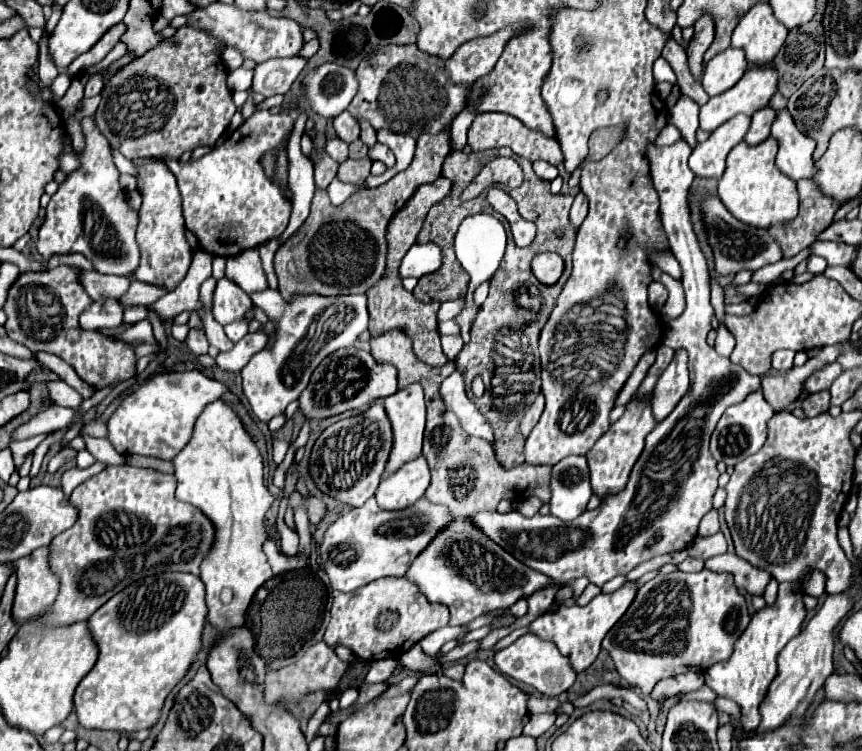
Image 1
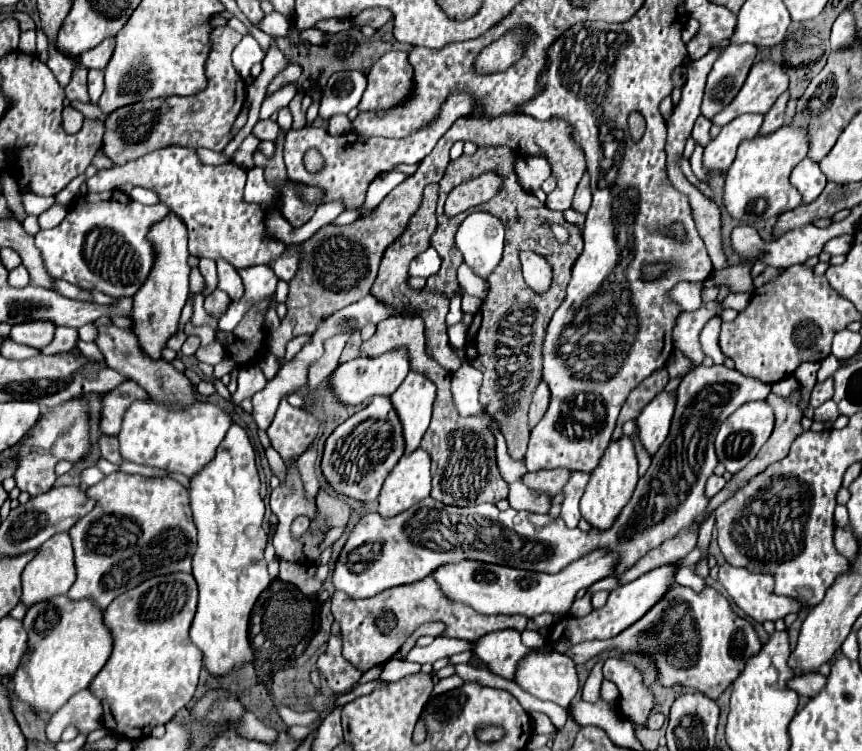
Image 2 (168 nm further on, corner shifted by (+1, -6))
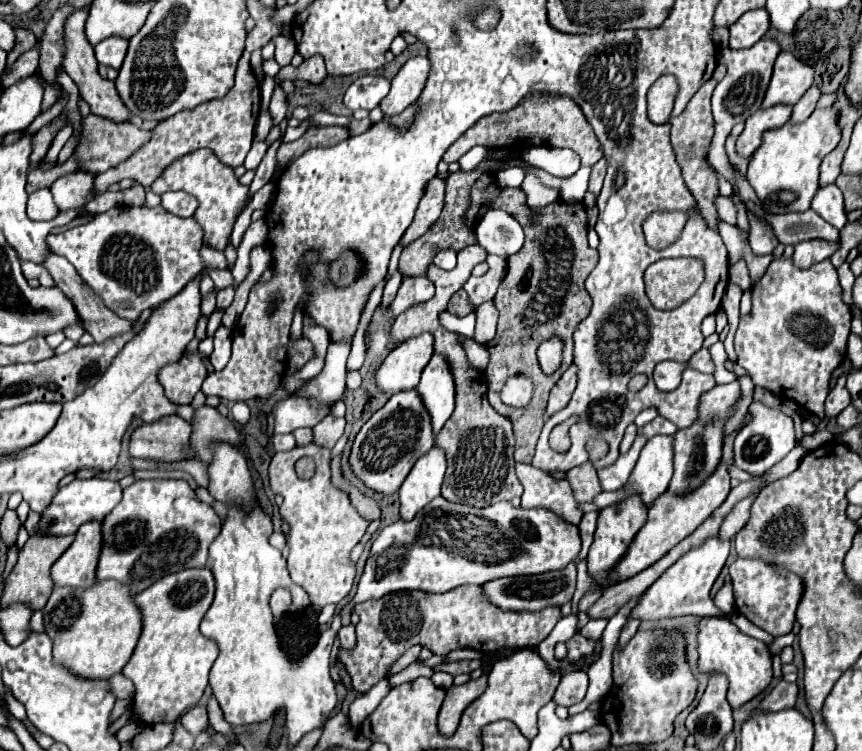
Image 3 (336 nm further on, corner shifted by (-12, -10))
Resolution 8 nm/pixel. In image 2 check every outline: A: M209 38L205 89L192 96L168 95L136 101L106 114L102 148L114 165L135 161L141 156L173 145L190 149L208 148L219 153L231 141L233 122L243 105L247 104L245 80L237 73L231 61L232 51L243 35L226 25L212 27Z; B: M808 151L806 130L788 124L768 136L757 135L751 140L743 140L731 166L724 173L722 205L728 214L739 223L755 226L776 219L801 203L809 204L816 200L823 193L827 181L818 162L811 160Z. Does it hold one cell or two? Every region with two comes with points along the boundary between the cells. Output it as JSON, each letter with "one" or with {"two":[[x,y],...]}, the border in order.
{"A":"one","B":{"two":[[807,155],[789,172],[789,181],[798,191],[802,202]]}}

